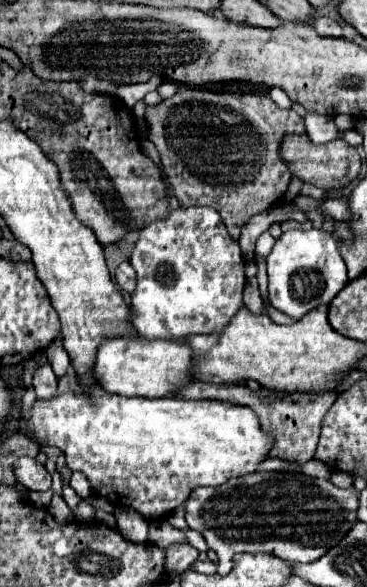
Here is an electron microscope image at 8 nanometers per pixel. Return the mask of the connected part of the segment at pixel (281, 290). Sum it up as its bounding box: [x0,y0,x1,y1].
[265,229,349,319]

